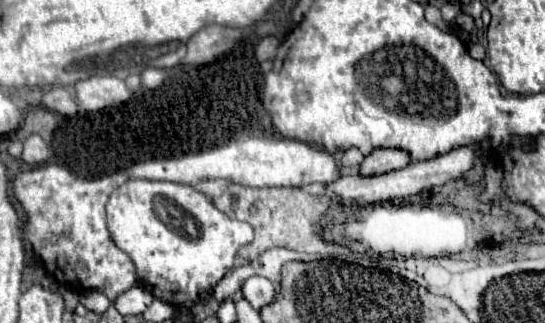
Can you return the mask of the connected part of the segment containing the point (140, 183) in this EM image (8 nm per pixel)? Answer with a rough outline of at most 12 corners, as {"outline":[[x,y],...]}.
{"outline":[[128,178],[108,232],[140,282],[194,306],[234,266],[234,224],[188,184]]}

